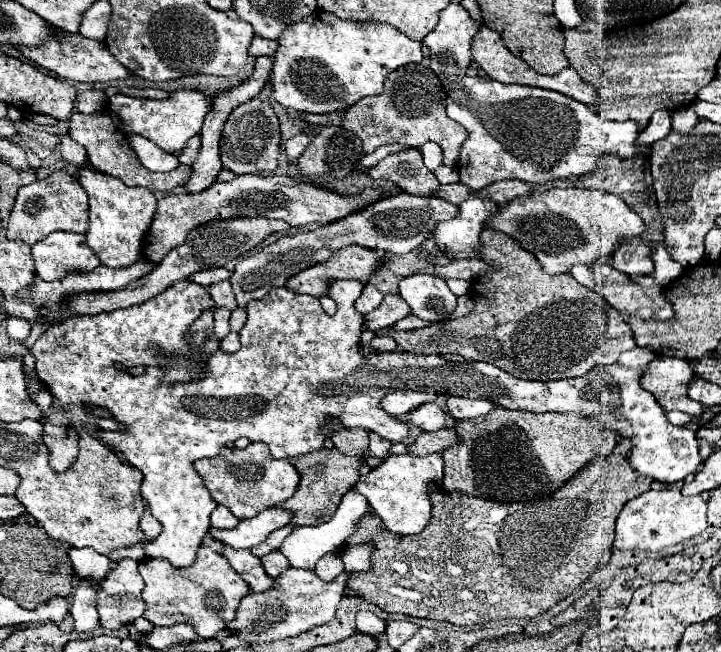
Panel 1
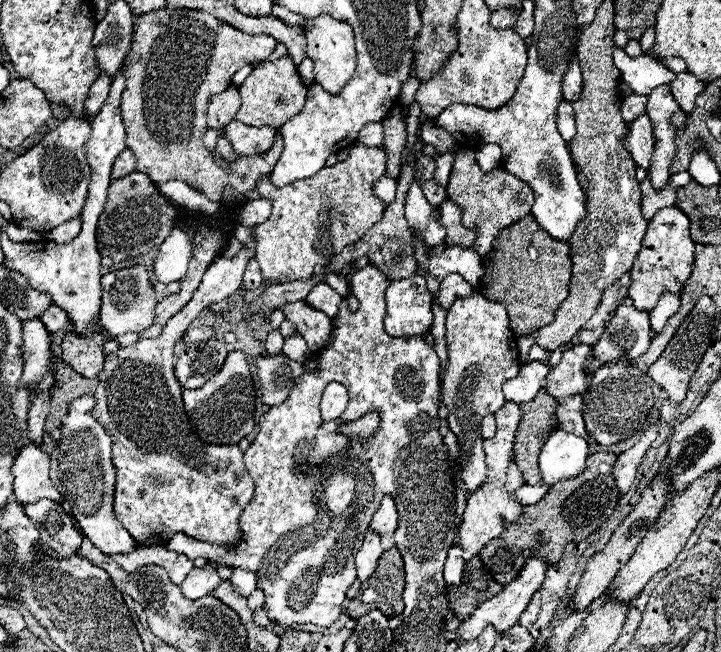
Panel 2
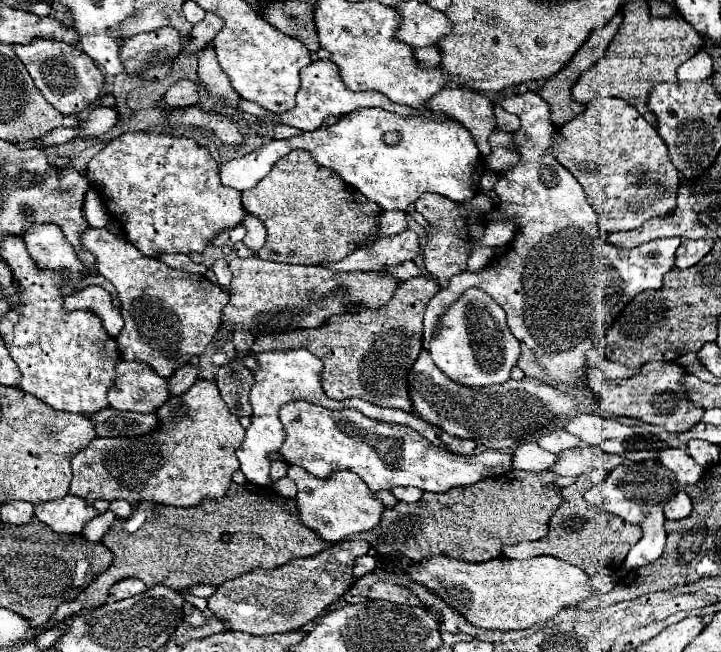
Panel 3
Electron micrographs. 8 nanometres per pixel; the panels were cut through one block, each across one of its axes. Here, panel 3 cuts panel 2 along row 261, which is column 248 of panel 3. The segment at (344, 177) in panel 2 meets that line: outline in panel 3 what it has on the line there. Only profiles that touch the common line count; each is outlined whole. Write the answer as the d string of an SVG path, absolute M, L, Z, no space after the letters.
M258 256L250 258L232 258L230 260L232 270L232 282L230 282L230 302L222 310L222 330L220 338L216 342L218 350L224 348L226 336L236 330L250 330L254 338L264 334L276 334L276 332L292 332L302 328L320 328L324 322L328 322L332 316L340 316L350 312L352 306L360 308L380 308L388 304L398 288L398 280L384 272L332 272L324 266L292 266L282 262L266 262Z

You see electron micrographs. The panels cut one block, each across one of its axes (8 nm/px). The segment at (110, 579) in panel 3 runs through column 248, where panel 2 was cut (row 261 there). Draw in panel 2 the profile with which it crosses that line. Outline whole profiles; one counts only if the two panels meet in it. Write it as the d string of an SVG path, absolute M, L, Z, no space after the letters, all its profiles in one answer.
M526 216L516 224L504 228L492 250L482 258L484 276L478 284L478 292L492 302L506 306L510 314L510 328L516 336L532 334L542 326L548 326L554 320L554 312L562 300L568 296L570 284L570 246L548 236L534 216Z

